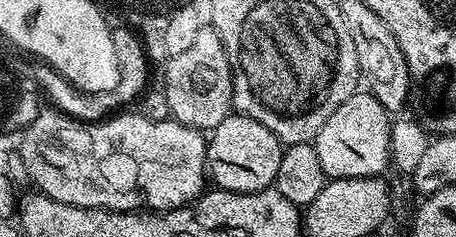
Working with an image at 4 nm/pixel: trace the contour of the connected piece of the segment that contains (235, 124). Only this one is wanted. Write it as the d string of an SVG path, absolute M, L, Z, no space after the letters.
M230 112L223 123L214 127L207 137L205 167L208 180L218 189L236 193L258 193L273 185L282 152L281 140L267 131L263 123L255 123L255 119L244 113Z

